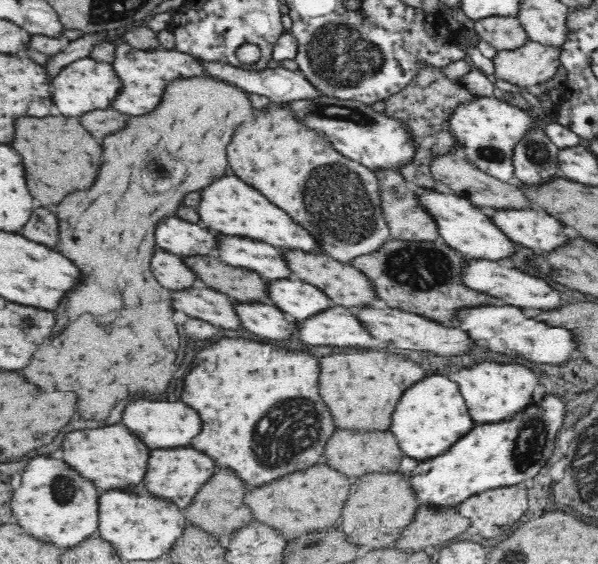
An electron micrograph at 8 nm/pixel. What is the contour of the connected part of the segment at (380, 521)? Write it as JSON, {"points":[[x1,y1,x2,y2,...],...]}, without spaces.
{"points":[[366,474,358,478,342,508,342,532,348,544,384,548,400,536,400,532,412,522,416,502,410,492,410,484,400,474]]}

